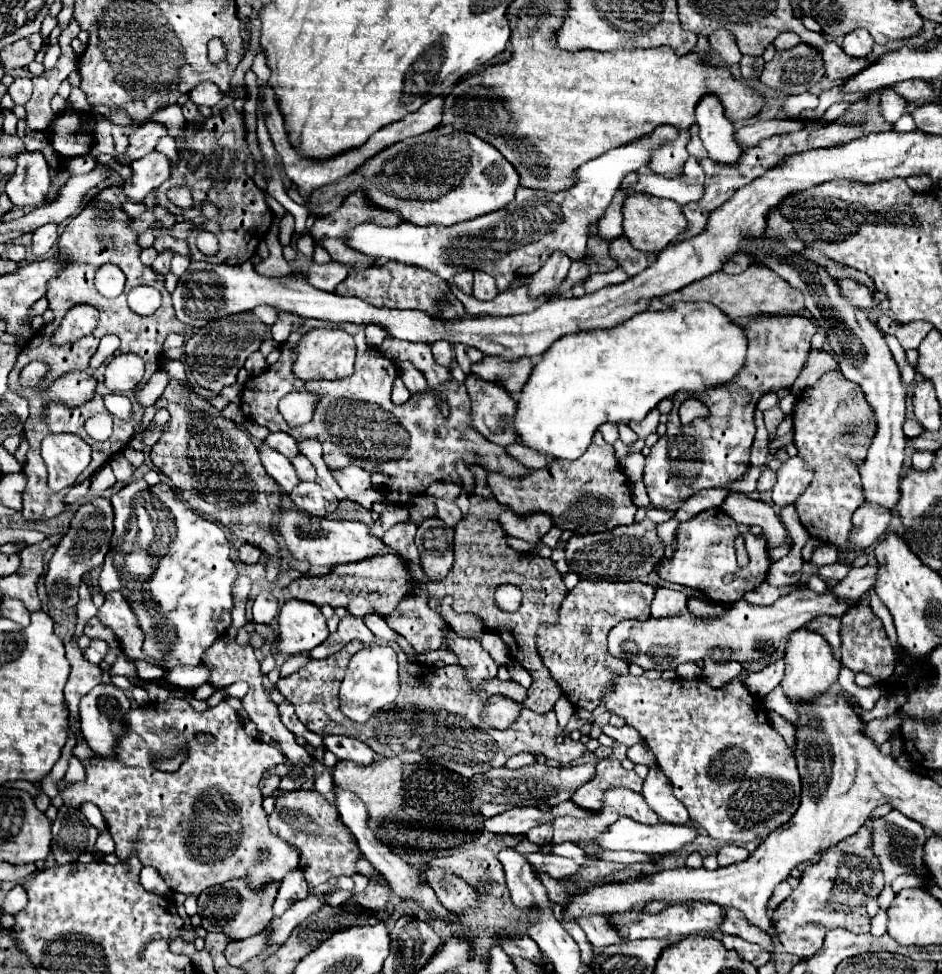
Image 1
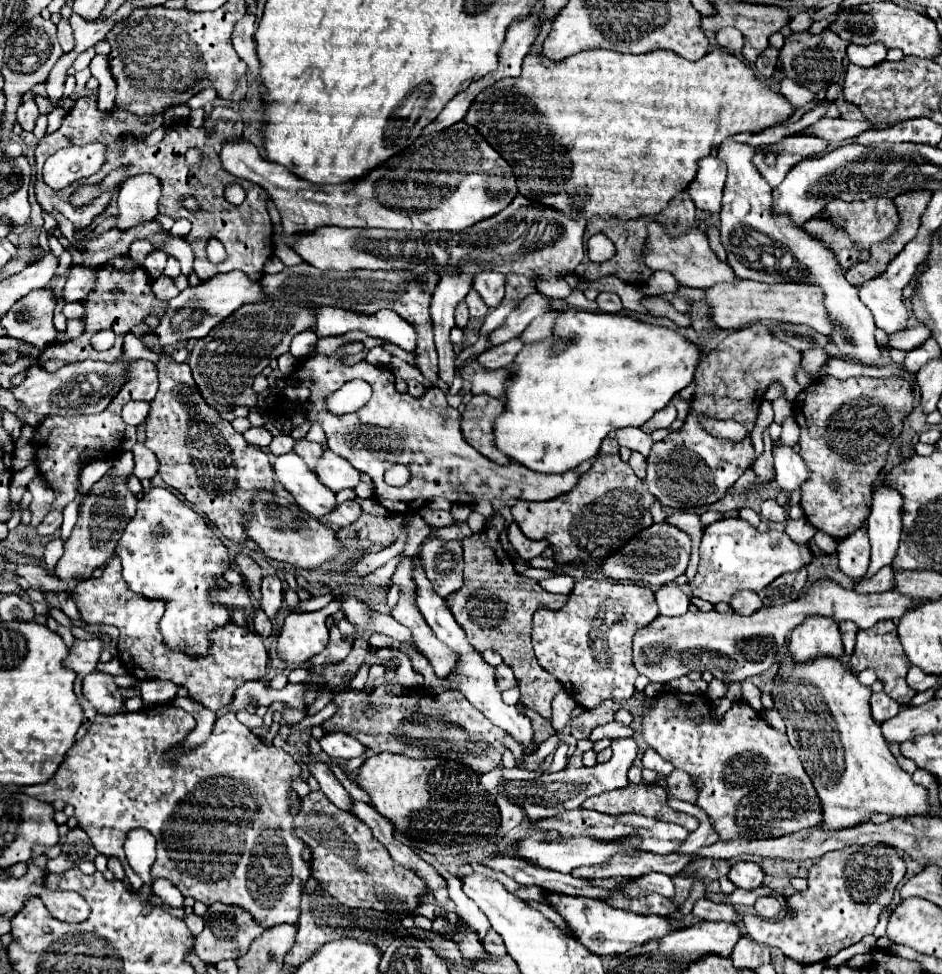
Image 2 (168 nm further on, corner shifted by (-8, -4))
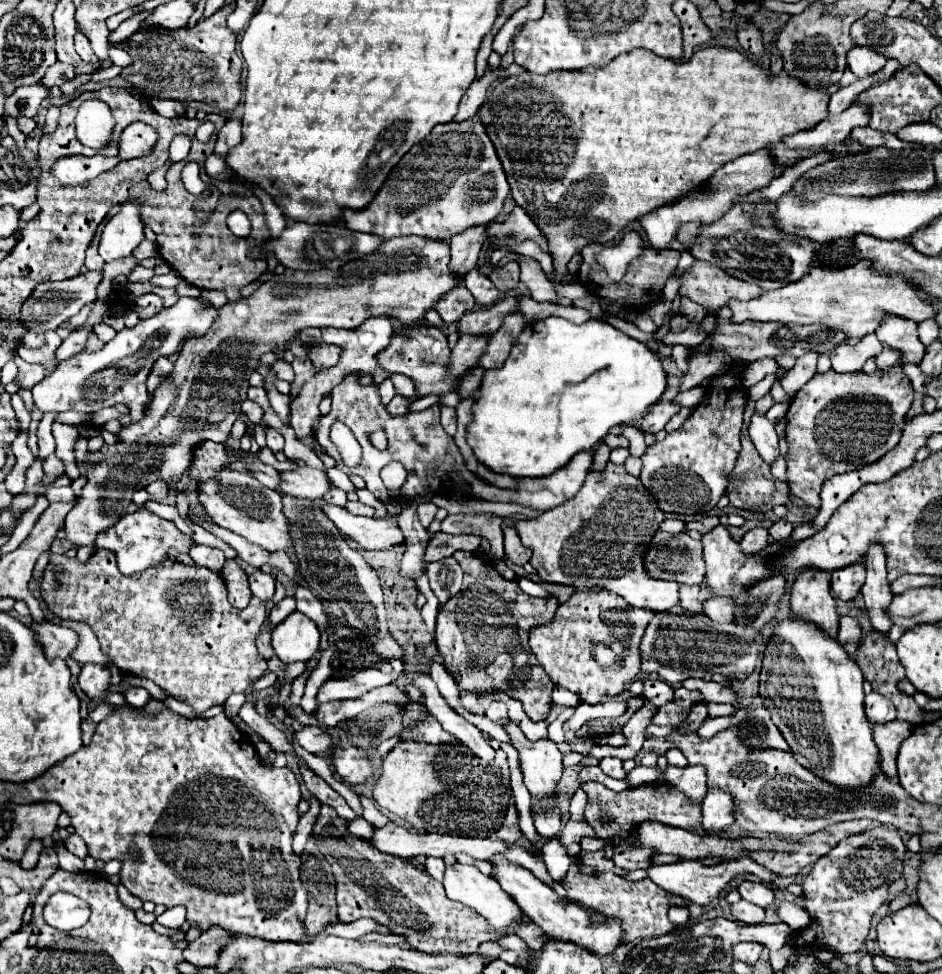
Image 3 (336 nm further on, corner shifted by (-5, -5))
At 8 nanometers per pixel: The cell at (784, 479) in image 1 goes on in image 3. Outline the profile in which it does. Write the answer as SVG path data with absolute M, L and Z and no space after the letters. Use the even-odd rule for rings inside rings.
M752 415L752 423L750 423L750 439L756 445L760 457L766 463L774 463L780 457L780 449L778 449L778 435L774 431L774 423L768 421L762 415Z

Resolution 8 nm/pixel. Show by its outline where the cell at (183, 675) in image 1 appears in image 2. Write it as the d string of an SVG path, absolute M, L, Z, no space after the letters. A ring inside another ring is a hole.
M149 680L149 682L141 682L139 684L139 690L141 690L143 708L159 706L159 704L169 704L175 698L177 688L179 686L175 686L169 680Z

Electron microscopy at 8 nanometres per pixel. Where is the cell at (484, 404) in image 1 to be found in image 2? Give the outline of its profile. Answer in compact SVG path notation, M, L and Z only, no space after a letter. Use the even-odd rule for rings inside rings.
M477 394L469 400L465 412L461 414L463 438L485 458L501 466L509 464L509 458L503 456L493 442L493 420L503 412L503 408L501 400L489 394Z

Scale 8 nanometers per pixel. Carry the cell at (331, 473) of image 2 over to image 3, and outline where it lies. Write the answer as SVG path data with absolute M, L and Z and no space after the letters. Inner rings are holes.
M308 465L296 467L294 471L282 471L280 493L304 497L304 499L320 499L332 489L332 481L328 479L326 469L314 469Z

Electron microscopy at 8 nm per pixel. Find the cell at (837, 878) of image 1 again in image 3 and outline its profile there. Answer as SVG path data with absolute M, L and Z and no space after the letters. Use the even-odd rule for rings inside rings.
M874 827L846 837L822 855L802 883L804 909L810 915L810 925L794 933L794 953L818 955L818 951L828 949L836 955L846 955L860 951L870 931L872 913L888 901L888 887L902 877L904 857L906 847L900 833L886 827Z

